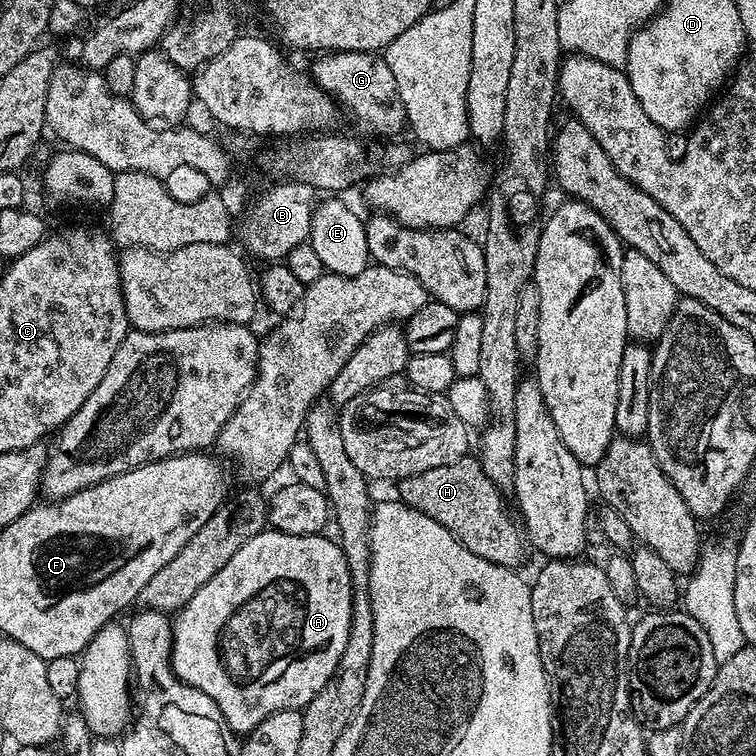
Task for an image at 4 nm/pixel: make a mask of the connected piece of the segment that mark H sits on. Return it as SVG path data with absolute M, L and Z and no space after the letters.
M475 455L463 456L458 458L458 462L450 462L446 466L434 466L434 470L422 470L422 474L414 474L399 481L398 488L401 504L426 514L426 518L434 518L438 526L446 526L446 530L450 530L450 534L454 534L454 538L460 540L466 550L470 550L470 554L478 554L478 558L486 558L486 562L494 562L503 568L516 570L521 567L519 564L524 560L526 533L510 504L508 509L508 504L504 501L505 493L486 476L486 470L482 470Z

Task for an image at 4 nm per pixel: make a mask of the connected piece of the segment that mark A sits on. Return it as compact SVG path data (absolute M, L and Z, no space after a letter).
M275 530L258 533L254 538L250 538L250 542L246 542L246 546L242 546L242 550L238 550L238 554L234 554L234 558L230 558L230 562L226 562L226 566L222 566L222 570L218 570L218 574L214 574L214 578L210 578L210 582L206 582L206 586L202 586L202 590L198 590L198 594L194 594L194 598L190 598L190 602L186 602L184 607L175 613L172 625L172 669L174 674L183 684L194 686L198 690L202 690L202 694L214 698L218 710L222 710L228 727L237 734L254 731L266 717L275 712L291 708L303 710L312 701L314 694L318 694L318 690L322 690L322 686L326 686L326 682L330 682L330 678L338 666L338 658L342 658L342 650L346 650L346 642L350 638L352 579L350 570L346 566L344 549L335 539L327 540L326 537L327 535L324 534L295 536Z

